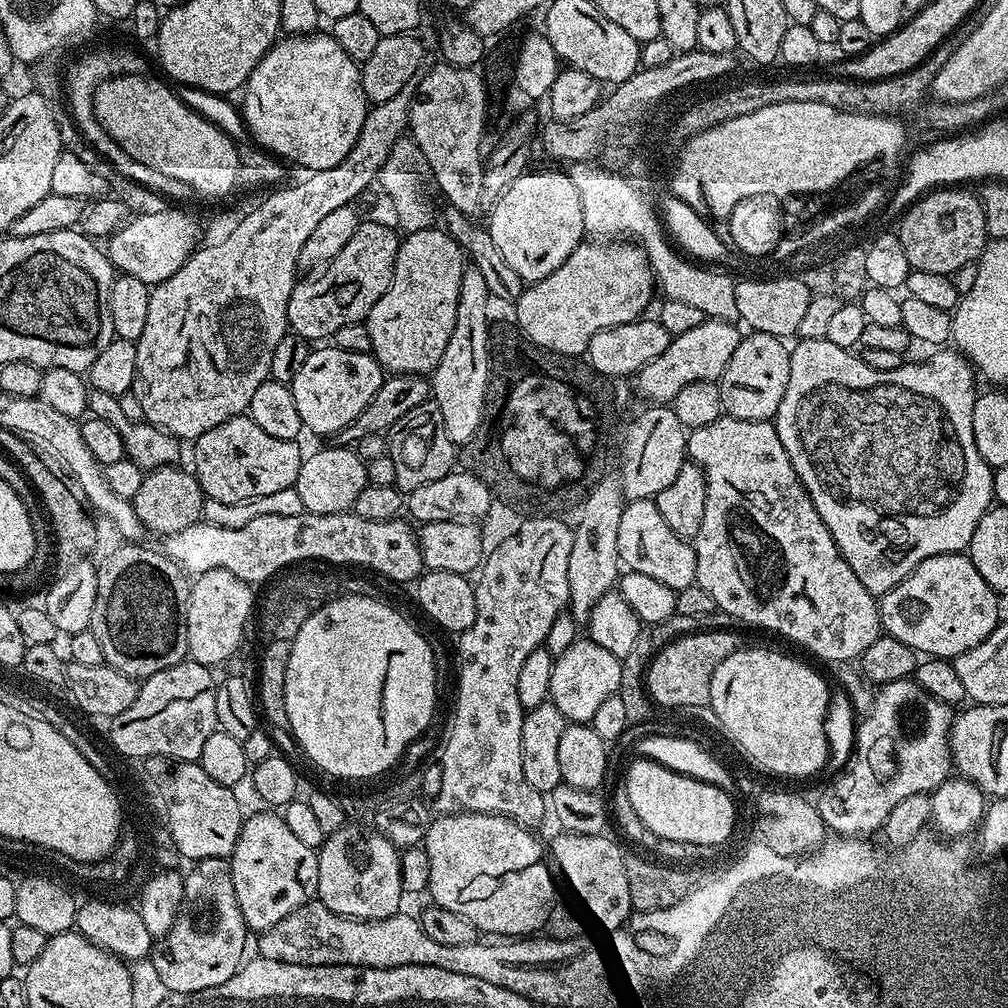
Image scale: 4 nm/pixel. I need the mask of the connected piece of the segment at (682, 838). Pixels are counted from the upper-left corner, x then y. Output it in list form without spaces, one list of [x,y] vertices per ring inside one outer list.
[[[636,758],[633,761],[622,784],[629,792],[635,813],[661,840],[724,846],[731,838],[732,827],[736,824],[736,808],[729,793],[713,784],[678,774],[652,760]]]

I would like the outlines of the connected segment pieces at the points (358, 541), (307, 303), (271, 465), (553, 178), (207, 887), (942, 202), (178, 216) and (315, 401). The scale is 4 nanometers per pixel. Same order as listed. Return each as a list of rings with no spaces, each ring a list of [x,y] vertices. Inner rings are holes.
[[[339,512],[325,516],[256,517],[241,529],[226,529],[201,522],[167,537],[166,555],[175,560],[185,573],[199,574],[221,568],[230,570],[230,574],[253,586],[259,585],[259,580],[267,582],[281,570],[301,562],[327,562],[332,566],[361,564],[364,568],[381,572],[388,580],[412,582],[425,571],[424,555],[417,529],[402,521],[397,518],[390,522],[366,522],[366,518]]]
[[[363,221],[354,237],[331,263],[325,265],[314,278],[316,280],[304,278],[292,288],[290,302],[287,303],[289,329],[309,342],[322,342],[326,337],[335,337],[343,326],[363,323],[374,303],[392,284],[399,241],[400,236],[395,229]]]
[[[247,414],[231,416],[194,441],[194,475],[207,499],[230,504],[246,503],[295,485],[302,459],[300,446],[295,440],[270,438],[270,434],[259,428]]]
[[[567,171],[525,172],[497,197],[490,211],[486,229],[499,253],[524,282],[554,274],[586,236],[582,202]]]
[[[209,858],[197,860],[189,868],[192,869],[184,876],[182,911],[172,924],[172,929],[155,945],[150,956],[157,978],[168,987],[169,993],[207,990],[227,982],[234,973],[240,971],[245,959],[244,943],[250,937],[250,929],[242,918],[242,910],[234,894],[231,863],[227,859]]]
[[[945,186],[935,189],[927,196],[920,197],[903,216],[899,217],[898,235],[902,250],[906,250],[909,269],[930,270],[934,274],[951,274],[967,263],[976,263],[980,252],[990,237],[986,230],[986,214],[980,205],[979,195],[975,191],[967,192],[964,186]]]
[[[164,206],[161,212],[136,215],[106,240],[106,251],[117,273],[138,278],[138,282],[155,286],[166,282],[191,258],[202,240],[202,224],[180,206]]]
[[[316,346],[309,351],[306,363],[302,370],[298,370],[298,378],[292,380],[290,387],[305,429],[309,433],[331,437],[366,410],[374,394],[378,394],[384,385],[386,372],[369,353],[351,352],[335,346],[322,347],[326,346]]]

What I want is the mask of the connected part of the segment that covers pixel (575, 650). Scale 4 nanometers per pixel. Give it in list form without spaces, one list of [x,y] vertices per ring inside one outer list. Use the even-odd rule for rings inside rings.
[[[577,638],[562,655],[554,659],[554,674],[550,674],[550,703],[562,710],[565,721],[586,724],[592,721],[598,706],[606,698],[617,695],[622,675],[621,657],[610,654],[591,638]]]

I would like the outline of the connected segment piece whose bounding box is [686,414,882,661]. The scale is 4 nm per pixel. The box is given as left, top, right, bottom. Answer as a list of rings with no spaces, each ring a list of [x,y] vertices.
[[[721,414],[717,420],[710,422],[710,426],[698,426],[687,433],[688,450],[687,459],[691,463],[698,465],[706,474],[706,514],[702,514],[702,526],[698,530],[694,541],[696,550],[696,561],[698,570],[696,571],[696,583],[714,598],[717,609],[732,616],[733,621],[744,624],[753,624],[756,628],[769,628],[772,632],[777,632],[780,636],[785,636],[788,640],[793,640],[796,644],[801,644],[808,652],[813,652],[816,656],[821,656],[824,660],[852,660],[855,661],[881,636],[880,610],[877,597],[873,596],[862,582],[858,582],[858,574],[850,570],[846,558],[838,550],[826,522],[814,510],[814,502],[810,494],[802,486],[794,466],[790,462],[790,454],[786,454],[786,446],[782,446],[780,429],[775,423],[766,420],[743,420],[734,418],[727,414]]]

